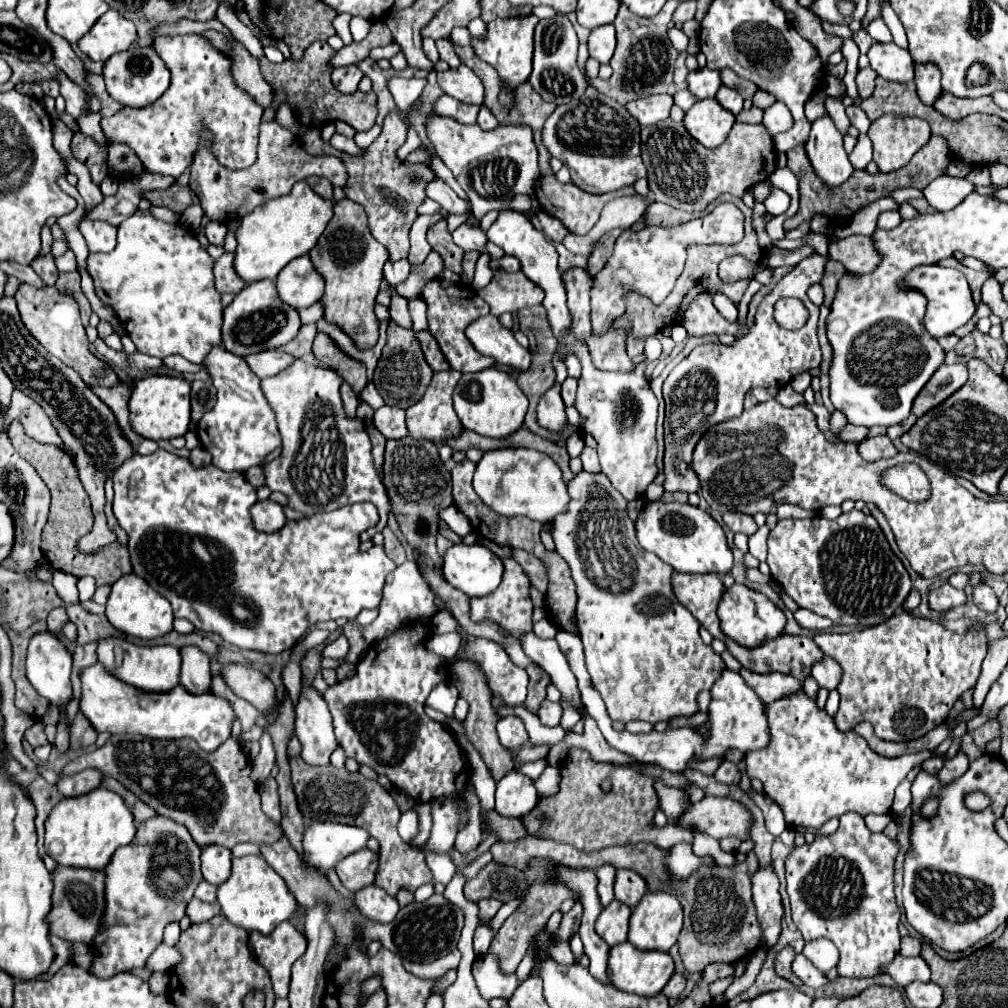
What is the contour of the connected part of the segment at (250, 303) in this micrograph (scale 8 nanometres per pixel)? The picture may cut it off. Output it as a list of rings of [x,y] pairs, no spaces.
[[[254,281],[248,283],[234,301],[224,307],[224,327],[222,327],[222,343],[226,351],[244,357],[252,353],[260,353],[266,349],[278,349],[296,337],[300,329],[298,311],[292,309],[278,297],[274,281]]]

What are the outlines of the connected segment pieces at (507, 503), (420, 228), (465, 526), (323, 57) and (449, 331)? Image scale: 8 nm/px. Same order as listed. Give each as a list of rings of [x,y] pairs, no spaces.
[[[524,447],[486,451],[476,465],[474,491],[500,515],[524,515],[540,523],[550,523],[558,513],[564,513],[570,501],[558,465],[550,457],[544,457],[544,453]]]
[[[420,215],[412,229],[410,229],[410,253],[408,253],[408,261],[412,265],[420,265],[426,255],[432,251],[432,247],[428,245],[426,241],[426,231],[428,231],[428,225],[432,225],[432,221],[440,221],[442,217],[440,215]]]
[[[450,505],[450,507],[446,507],[446,509],[440,509],[438,515],[440,515],[440,519],[446,521],[448,527],[450,527],[456,535],[460,535],[460,537],[464,537],[464,535],[468,535],[468,533],[472,531],[470,521],[458,511],[456,505]]]
[[[316,41],[312,43],[302,59],[298,61],[284,61],[280,65],[270,63],[266,59],[260,59],[260,69],[264,73],[264,77],[268,79],[270,85],[274,85],[274,105],[268,107],[264,111],[264,121],[270,121],[276,117],[276,107],[282,101],[288,101],[296,119],[306,125],[306,127],[322,127],[326,123],[332,123],[336,119],[348,123],[350,127],[354,127],[356,131],[366,131],[374,125],[378,109],[376,109],[376,93],[362,93],[356,91],[352,95],[344,95],[340,91],[336,91],[336,87],[330,83],[330,69],[328,69],[328,59],[334,57],[334,49],[324,41]]]
[[[438,279],[428,281],[428,285],[426,285],[424,291],[422,291],[422,299],[424,299],[426,305],[428,305],[430,333],[432,333],[432,337],[438,341],[438,347],[440,347],[440,351],[444,353],[446,361],[450,363],[450,367],[452,367],[454,371],[460,371],[460,373],[482,371],[482,369],[488,369],[488,367],[492,367],[492,365],[496,363],[492,357],[484,357],[484,355],[476,353],[476,349],[472,347],[472,343],[468,341],[468,337],[464,335],[464,329],[466,329],[478,315],[488,313],[488,309],[486,309],[486,311],[478,311],[478,309],[476,309],[476,303],[472,303],[476,293],[466,293],[466,291],[468,291],[468,287],[464,287],[462,283],[454,285],[452,289],[442,289]]]

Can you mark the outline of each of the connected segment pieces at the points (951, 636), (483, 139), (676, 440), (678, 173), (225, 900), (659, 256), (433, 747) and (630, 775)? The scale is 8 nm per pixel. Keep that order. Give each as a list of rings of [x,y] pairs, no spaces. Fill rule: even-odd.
[[[896,611],[894,617],[888,621],[868,627],[862,631],[852,631],[852,633],[818,633],[814,637],[816,645],[830,657],[834,657],[842,669],[842,683],[838,685],[840,693],[840,709],[834,717],[834,723],[840,731],[850,731],[854,729],[856,723],[860,721],[870,721],[874,725],[874,731],[880,739],[884,741],[908,741],[908,739],[918,739],[938,727],[940,723],[946,721],[952,705],[956,699],[972,689],[978,681],[980,675],[980,665],[982,659],[986,657],[988,649],[988,637],[984,631],[984,625],[978,623],[968,635],[952,633],[946,631],[940,623],[930,621],[930,619],[920,619],[904,611]]]
[[[436,115],[428,121],[428,135],[438,157],[468,193],[472,213],[478,221],[488,211],[506,209],[518,193],[534,193],[540,171],[532,129],[528,125],[498,125],[492,131],[482,131],[478,125],[460,125],[458,121]]]
[[[812,255],[800,261],[788,275],[784,275],[770,289],[768,295],[764,295],[762,303],[758,305],[754,325],[748,329],[744,337],[738,337],[732,345],[722,345],[722,343],[698,345],[666,377],[664,381],[664,401],[666,401],[664,489],[666,491],[696,493],[700,489],[700,481],[692,471],[692,449],[696,447],[696,441],[704,435],[704,429],[708,429],[708,425],[716,425],[720,421],[738,417],[744,409],[744,397],[752,387],[784,387],[798,373],[820,367],[822,353],[816,337],[818,307],[808,299],[806,291],[810,289],[810,285],[822,281],[826,261],[828,259],[822,255]],[[782,297],[796,297],[810,311],[810,317],[802,329],[796,331],[782,329],[774,321],[772,315],[774,303]]]
[[[672,119],[656,123],[656,135],[656,155],[654,139],[642,139],[642,159],[648,169],[648,187],[652,199],[688,213],[704,211],[722,193],[742,197],[748,189],[766,181],[776,171],[776,149],[764,123],[752,125],[736,121],[730,137],[716,149],[706,149],[704,145],[696,143],[686,131],[684,123],[674,123]]]
[[[260,855],[232,859],[232,875],[218,887],[218,903],[230,923],[246,931],[260,931],[262,935],[272,933],[278,923],[288,921],[298,905],[284,879]]]
[[[720,203],[714,211],[710,211],[706,217],[692,219],[674,227],[646,227],[638,233],[634,231],[622,231],[622,235],[616,241],[614,253],[604,265],[602,271],[594,277],[592,285],[592,333],[604,335],[612,321],[620,317],[620,313],[626,311],[626,293],[636,291],[644,297],[648,297],[654,305],[660,305],[670,291],[674,289],[676,279],[684,271],[686,261],[686,249],[694,243],[720,243],[720,245],[732,245],[742,241],[744,237],[744,225],[742,225],[742,211],[734,203]]]
[[[422,623],[392,633],[388,639],[384,639],[384,645],[376,645],[376,661],[360,661],[352,679],[342,679],[334,683],[322,693],[322,697],[330,707],[330,713],[334,717],[334,733],[338,743],[344,747],[346,757],[352,757],[358,763],[372,767],[376,773],[386,775],[398,789],[402,789],[416,801],[428,803],[432,799],[452,797],[460,811],[460,831],[468,825],[466,793],[472,791],[474,785],[470,781],[468,767],[464,763],[460,747],[456,745],[456,737],[452,737],[452,733],[448,733],[444,725],[432,721],[424,713],[424,703],[430,695],[430,689],[438,681],[446,679],[446,667],[450,667],[448,661],[426,649],[424,641],[428,633],[428,627]]]
[[[572,747],[568,755],[560,761],[560,791],[552,797],[540,799],[534,813],[524,817],[526,831],[536,835],[544,835],[546,839],[560,841],[574,845],[582,851],[594,851],[610,845],[632,845],[638,841],[650,841],[662,849],[670,849],[678,843],[692,843],[694,837],[690,831],[680,829],[678,825],[654,827],[654,813],[658,811],[656,791],[652,787],[652,777],[628,769],[628,767],[614,767],[610,763],[596,763],[592,761],[590,753],[584,749]],[[602,779],[612,779],[612,791],[604,793],[600,789]],[[540,813],[548,815],[550,821],[542,821]]]

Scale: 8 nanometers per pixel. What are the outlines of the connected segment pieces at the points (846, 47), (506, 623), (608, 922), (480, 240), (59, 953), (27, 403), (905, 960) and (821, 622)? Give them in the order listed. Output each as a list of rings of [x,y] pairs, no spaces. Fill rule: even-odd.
[[[844,39],[844,45],[842,45],[842,55],[848,63],[848,71],[844,75],[844,83],[846,83],[846,93],[854,99],[858,99],[858,91],[856,91],[856,73],[858,73],[858,57],[860,57],[860,51],[858,51],[858,45],[852,41],[852,39]]]
[[[508,557],[508,561],[504,561],[504,577],[502,583],[496,591],[484,595],[484,597],[472,597],[470,605],[472,605],[472,619],[474,621],[482,621],[482,619],[492,619],[496,621],[502,629],[510,631],[516,639],[520,639],[520,633],[524,629],[532,627],[532,601],[528,597],[528,577],[522,571],[522,567]]]
[[[612,901],[606,909],[602,909],[598,921],[596,921],[596,933],[608,941],[608,945],[618,945],[626,941],[626,933],[628,933],[628,919],[630,919],[630,907],[620,903],[620,901]]]
[[[462,223],[454,233],[454,243],[464,251],[482,251],[486,245],[486,233],[480,227],[474,227],[470,223]]]
[[[50,936],[50,942],[54,948],[56,953],[56,957],[54,962],[50,966],[48,973],[37,977],[37,980],[45,981],[50,979],[56,971],[62,968],[64,965],[68,964],[69,961],[73,958],[73,952],[71,950],[71,943],[57,937],[57,936]]]
[[[18,389],[12,393],[12,403],[8,407],[8,423],[12,419],[20,419],[24,423],[26,433],[30,437],[34,437],[36,441],[40,441],[40,443],[54,443],[64,453],[68,453],[70,457],[74,457],[72,451],[62,443],[56,427],[52,425],[52,421],[44,413],[44,409],[34,399],[28,399],[28,395],[24,395]]]
[[[896,955],[896,961],[892,961],[892,965],[888,965],[888,969],[884,969],[884,973],[888,973],[902,987],[910,985],[912,981],[930,979],[930,967],[926,965],[926,961],[920,955],[918,957]]]
[[[798,609],[798,611],[794,613],[794,617],[796,617],[796,621],[798,621],[798,623],[800,623],[804,629],[822,631],[822,629],[832,627],[832,621],[828,621],[828,619],[820,617],[820,615],[812,613],[812,611],[806,611],[806,609]]]

